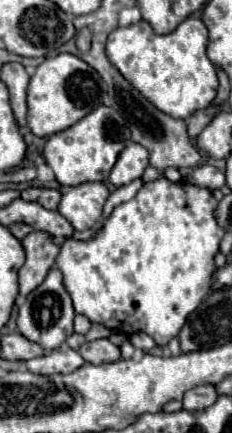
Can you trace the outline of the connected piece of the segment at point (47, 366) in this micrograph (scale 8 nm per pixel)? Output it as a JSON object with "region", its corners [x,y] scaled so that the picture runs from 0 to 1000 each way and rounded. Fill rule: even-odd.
{"region":[[[267,801],[267,806],[216,811],[181,824],[121,829],[112,852],[129,861],[164,861],[164,866],[233,866],[233,861],[310,861],[353,838],[362,838],[362,829],[345,824],[336,811]]]}

